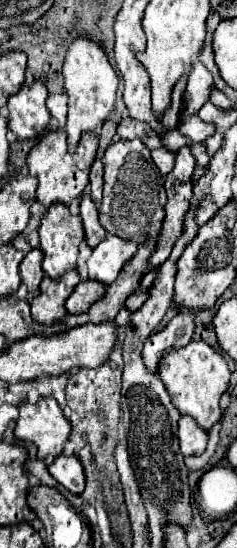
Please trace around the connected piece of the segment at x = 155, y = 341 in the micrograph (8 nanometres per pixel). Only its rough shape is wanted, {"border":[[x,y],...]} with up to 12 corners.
{"border":[[182,310],[142,350],[146,368],[186,346],[194,334],[194,312]]}

